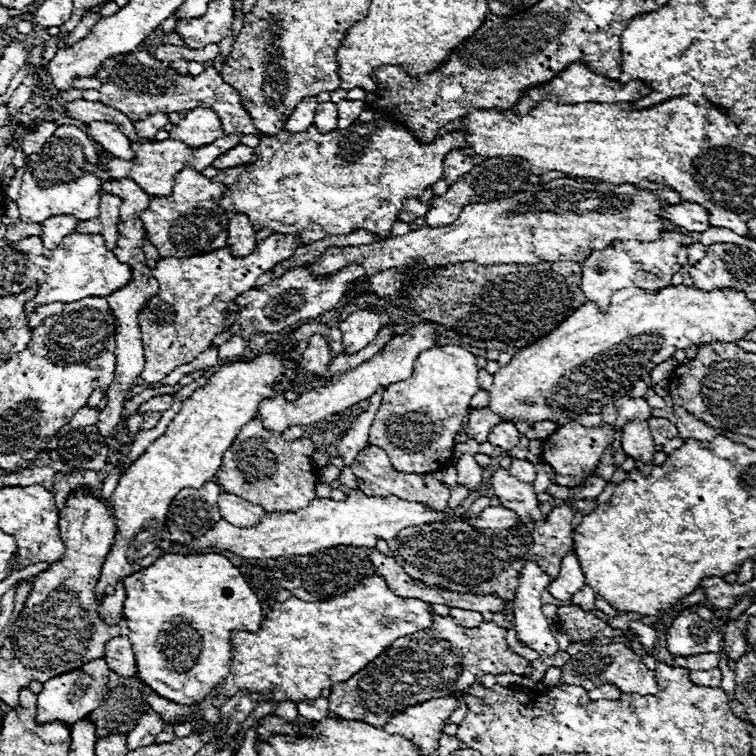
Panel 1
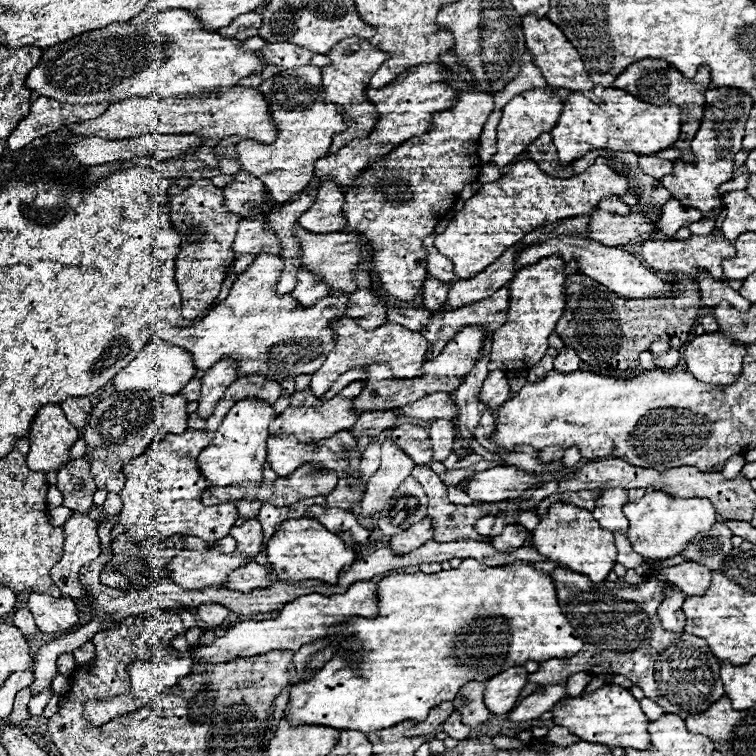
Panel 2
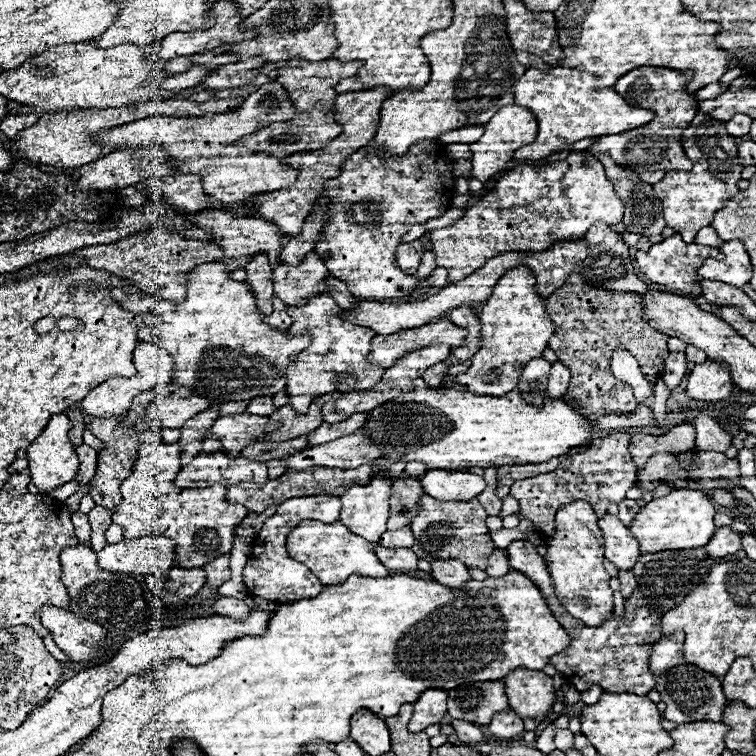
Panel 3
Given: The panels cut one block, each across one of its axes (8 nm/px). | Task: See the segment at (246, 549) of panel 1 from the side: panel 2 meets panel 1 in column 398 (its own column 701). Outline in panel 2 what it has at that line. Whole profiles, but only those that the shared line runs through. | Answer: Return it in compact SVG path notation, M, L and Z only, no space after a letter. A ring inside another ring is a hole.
M648 492L636 502L624 504L624 514L630 520L628 538L634 552L644 558L672 558L688 546L692 536L698 532L708 532L716 522L716 512L712 502L706 498L678 498L668 492Z

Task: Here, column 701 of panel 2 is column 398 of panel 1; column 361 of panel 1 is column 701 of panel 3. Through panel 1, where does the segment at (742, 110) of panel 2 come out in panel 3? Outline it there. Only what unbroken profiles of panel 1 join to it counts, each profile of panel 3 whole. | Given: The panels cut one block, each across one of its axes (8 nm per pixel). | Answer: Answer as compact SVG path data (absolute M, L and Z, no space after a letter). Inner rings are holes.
M698 114L684 130L682 146L686 156L694 162L694 168L688 172L666 172L666 176L658 184L654 184L654 192L662 200L666 226L682 234L684 242L694 242L698 230L712 224L714 214L722 210L724 202L740 192L738 180L742 178L744 166L736 162L736 140L726 134L724 122L716 122L704 114Z

